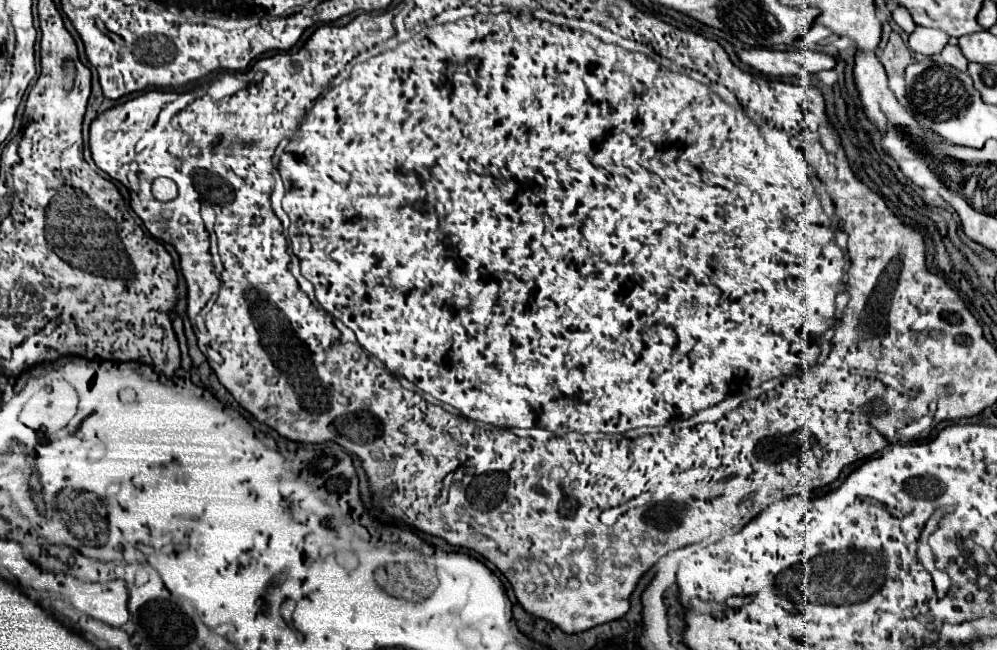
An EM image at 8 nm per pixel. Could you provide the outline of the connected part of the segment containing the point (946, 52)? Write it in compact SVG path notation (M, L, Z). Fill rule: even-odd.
M948 44L944 50L942 50L942 54L940 54L940 58L948 64L948 66L952 66L952 68L956 68L956 70L966 70L966 66L968 66L968 60L964 58L964 54L960 52L960 48L958 46L952 46L952 44Z

